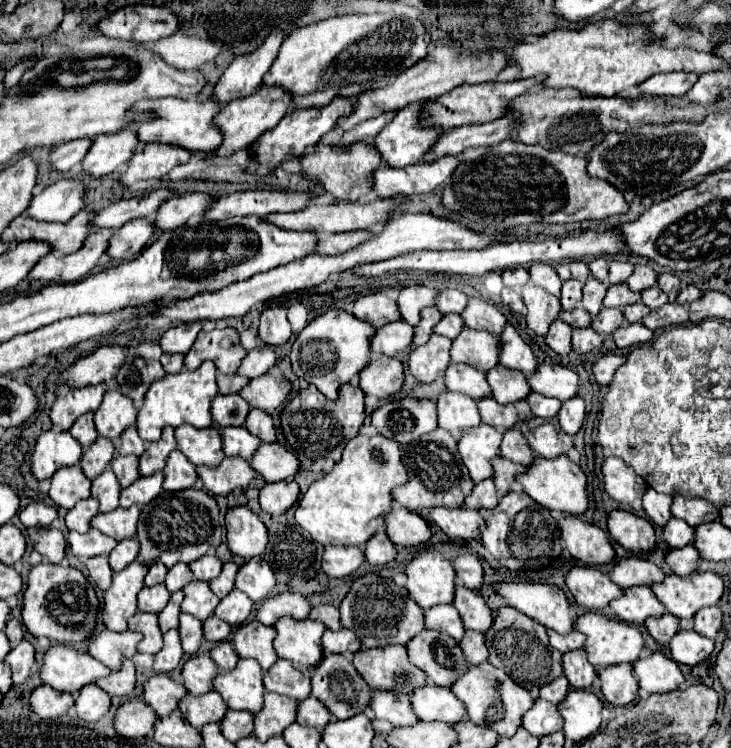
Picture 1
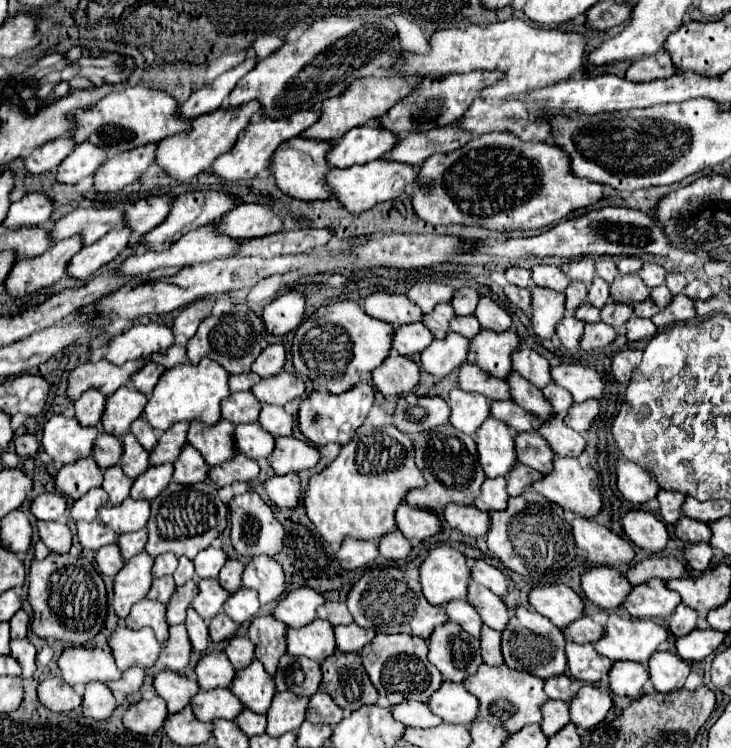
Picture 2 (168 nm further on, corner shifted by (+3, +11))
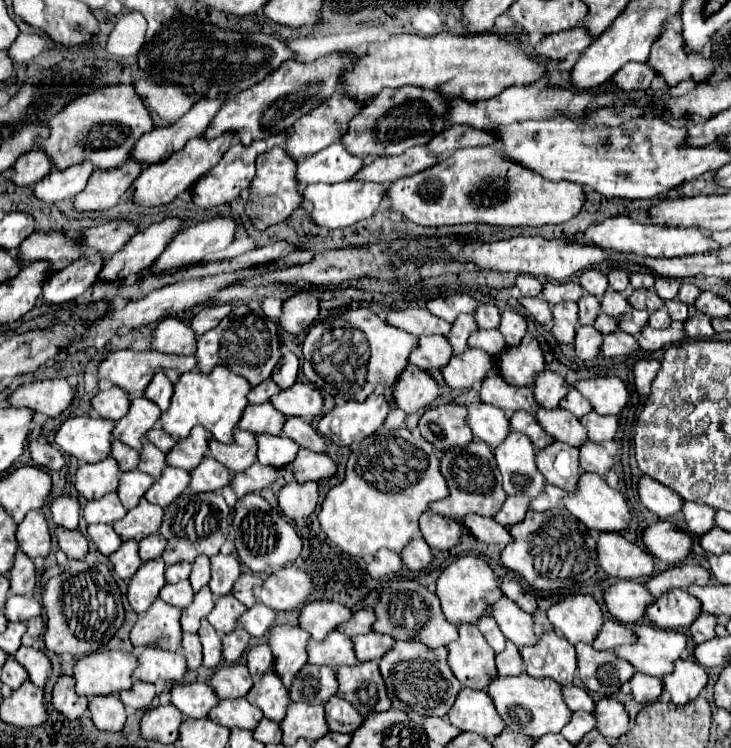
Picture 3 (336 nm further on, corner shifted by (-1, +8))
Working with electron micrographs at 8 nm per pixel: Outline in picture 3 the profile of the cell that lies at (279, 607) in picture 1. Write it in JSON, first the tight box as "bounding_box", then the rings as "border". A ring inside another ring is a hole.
{"bounding_box":[299,601,353,641],"border":[[[309,601],[299,615],[299,627],[309,631],[315,641],[323,641],[341,623],[349,621],[353,611],[335,601]]]}

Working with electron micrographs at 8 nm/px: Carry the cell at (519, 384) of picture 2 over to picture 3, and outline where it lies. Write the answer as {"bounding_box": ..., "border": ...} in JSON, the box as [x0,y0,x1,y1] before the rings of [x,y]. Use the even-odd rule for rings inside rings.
{"bounding_box":[535,407,587,447],"border":[[[539,407],[535,417],[545,427],[545,431],[553,435],[557,441],[569,443],[571,447],[581,447],[587,441],[587,429],[581,425],[581,421],[573,413],[565,409],[545,411],[543,407]]]}

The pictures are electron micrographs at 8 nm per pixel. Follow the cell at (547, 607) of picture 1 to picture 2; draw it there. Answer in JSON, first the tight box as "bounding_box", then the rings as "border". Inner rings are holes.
{"bounding_box":[527,584,583,628],"border":[[[565,584],[531,588],[527,600],[533,610],[549,618],[557,628],[567,628],[573,620],[583,616],[581,598]]]}

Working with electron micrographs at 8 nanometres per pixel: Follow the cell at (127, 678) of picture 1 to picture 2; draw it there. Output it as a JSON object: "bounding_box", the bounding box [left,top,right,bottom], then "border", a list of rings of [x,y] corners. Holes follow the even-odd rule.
{"bounding_box":[107,666,145,694],"border":[[[133,666],[133,668],[125,670],[125,672],[121,674],[121,678],[119,678],[119,680],[113,680],[113,682],[109,682],[107,686],[109,686],[113,692],[133,694],[133,692],[137,692],[137,690],[141,688],[141,684],[143,684],[143,678],[145,678],[145,672],[143,672],[143,668],[139,668],[139,666]]]}

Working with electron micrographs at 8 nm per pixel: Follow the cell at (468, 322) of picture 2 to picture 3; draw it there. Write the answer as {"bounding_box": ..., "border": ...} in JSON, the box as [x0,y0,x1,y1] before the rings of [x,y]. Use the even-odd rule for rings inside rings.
{"bounding_box":[469,329,507,357],"border":[[[479,329],[477,335],[469,337],[469,347],[477,347],[477,349],[481,349],[493,357],[499,357],[507,349],[507,343],[497,329],[493,329],[493,331]]]}

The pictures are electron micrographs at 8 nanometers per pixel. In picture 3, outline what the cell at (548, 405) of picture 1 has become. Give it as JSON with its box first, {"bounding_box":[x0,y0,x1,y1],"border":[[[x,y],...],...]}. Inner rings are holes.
{"bounding_box":[561,387,593,417],"border":[[[571,387],[569,389],[569,395],[561,401],[561,407],[563,409],[567,409],[567,411],[571,411],[575,417],[583,417],[583,415],[587,415],[593,407],[591,407],[591,403],[575,389],[575,387]]]}

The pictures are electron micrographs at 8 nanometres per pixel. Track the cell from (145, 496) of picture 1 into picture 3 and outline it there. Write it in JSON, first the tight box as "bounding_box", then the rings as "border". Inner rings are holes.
{"bounding_box":[145,467,189,507],"border":[[[165,467],[161,479],[153,483],[153,487],[145,493],[145,499],[149,503],[155,503],[159,507],[169,507],[185,489],[189,487],[189,471],[181,471],[175,467]]]}

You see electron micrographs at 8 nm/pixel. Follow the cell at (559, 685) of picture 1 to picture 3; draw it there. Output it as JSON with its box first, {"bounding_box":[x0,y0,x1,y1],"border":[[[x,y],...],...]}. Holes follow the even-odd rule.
{"bounding_box":[563,685,595,713],"border":[[[575,685],[573,687],[565,687],[563,695],[565,695],[565,703],[567,703],[567,707],[571,711],[589,711],[589,713],[595,711],[595,701],[585,689],[575,687]]]}

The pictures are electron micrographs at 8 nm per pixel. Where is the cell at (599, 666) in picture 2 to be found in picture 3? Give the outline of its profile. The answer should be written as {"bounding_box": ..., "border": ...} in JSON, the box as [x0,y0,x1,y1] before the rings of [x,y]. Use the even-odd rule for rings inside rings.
{"bounding_box":[575,643,635,697],"border":[[[577,643],[575,649],[579,679],[587,691],[597,693],[599,697],[615,697],[619,687],[635,675],[635,667],[613,655],[613,651],[597,651],[585,643]]]}

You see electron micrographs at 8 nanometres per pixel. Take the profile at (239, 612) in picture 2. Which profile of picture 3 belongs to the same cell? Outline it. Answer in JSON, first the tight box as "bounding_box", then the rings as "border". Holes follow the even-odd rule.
{"bounding_box":[241,603,277,637],"border":[[[257,603],[255,607],[247,609],[245,615],[241,615],[241,627],[253,635],[253,637],[263,637],[273,625],[275,625],[277,613],[263,603]]]}

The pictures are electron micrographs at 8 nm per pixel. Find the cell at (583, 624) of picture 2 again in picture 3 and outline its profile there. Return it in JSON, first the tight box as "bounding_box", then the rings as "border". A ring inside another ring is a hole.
{"bounding_box":[593,621,637,649],"border":[[[605,621],[597,639],[593,641],[595,649],[615,649],[625,643],[635,643],[637,635],[631,631],[631,627],[619,623],[619,621]]]}

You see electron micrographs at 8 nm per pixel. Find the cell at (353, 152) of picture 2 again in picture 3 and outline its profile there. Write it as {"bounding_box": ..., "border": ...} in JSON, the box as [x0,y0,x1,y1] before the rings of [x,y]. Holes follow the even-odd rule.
{"bounding_box":[297,143,363,183],"border":[[[333,143],[323,151],[305,157],[297,165],[297,183],[341,183],[363,167],[363,159],[349,155],[341,143]]]}

